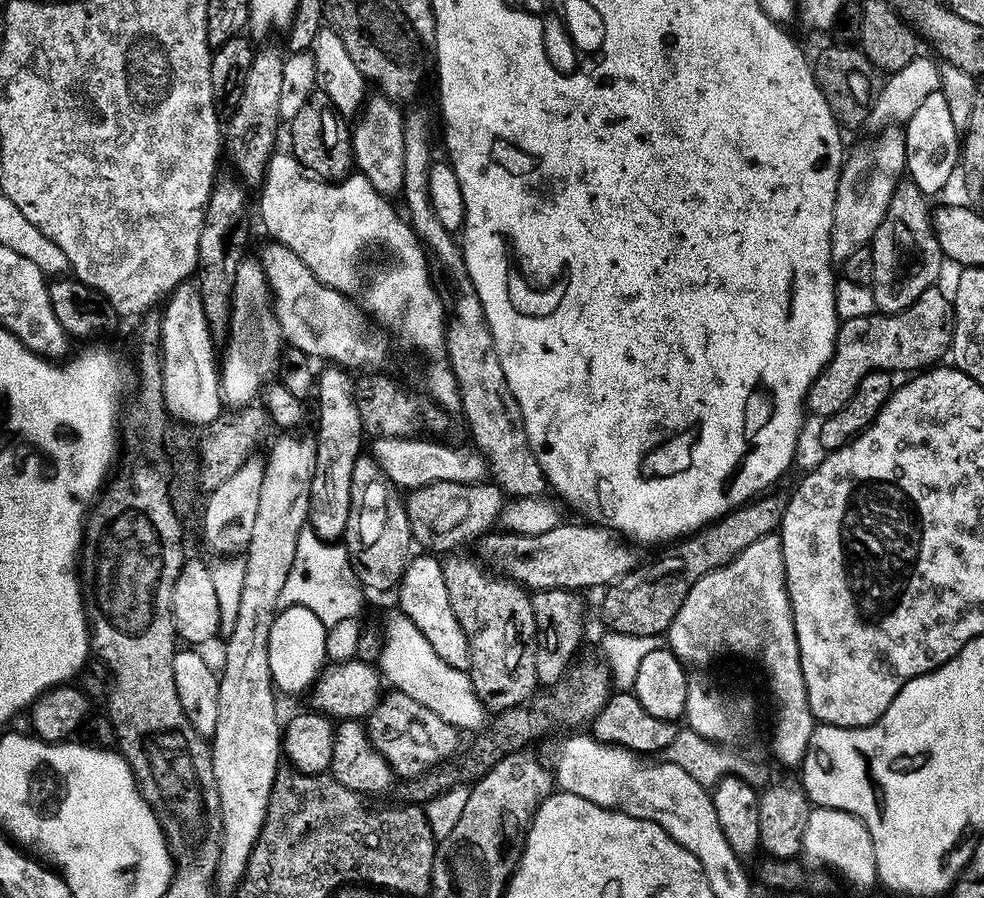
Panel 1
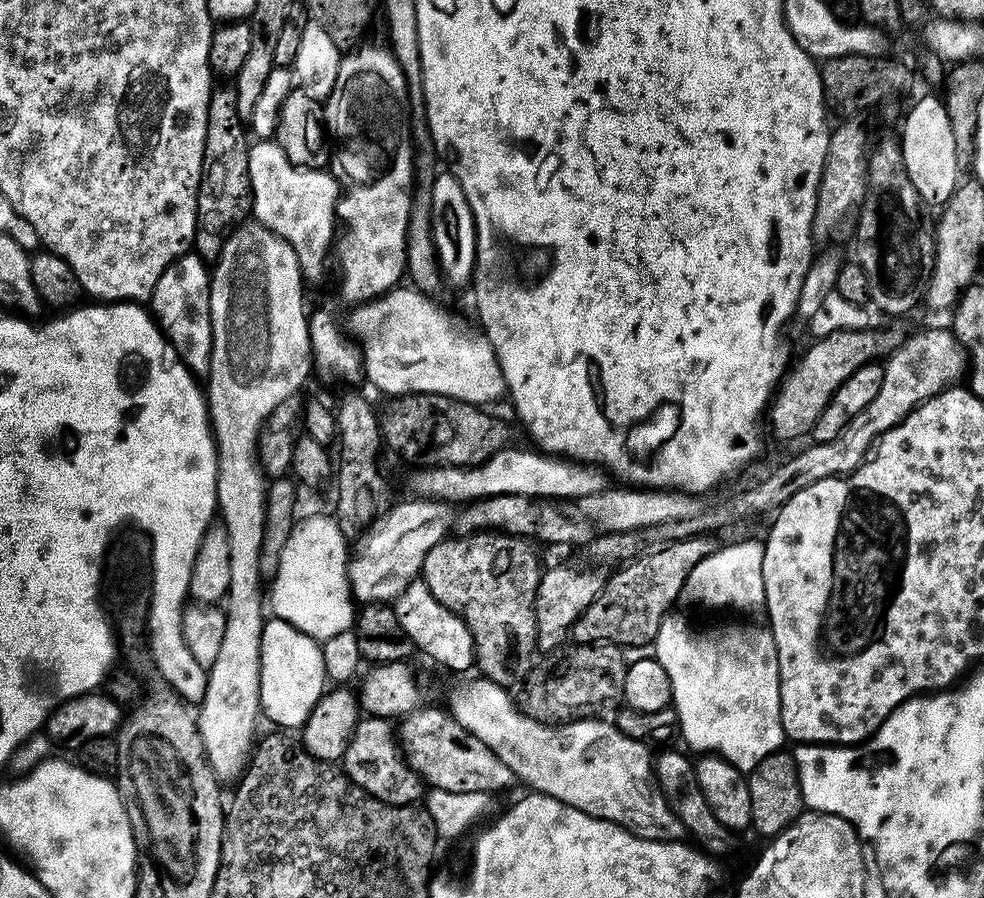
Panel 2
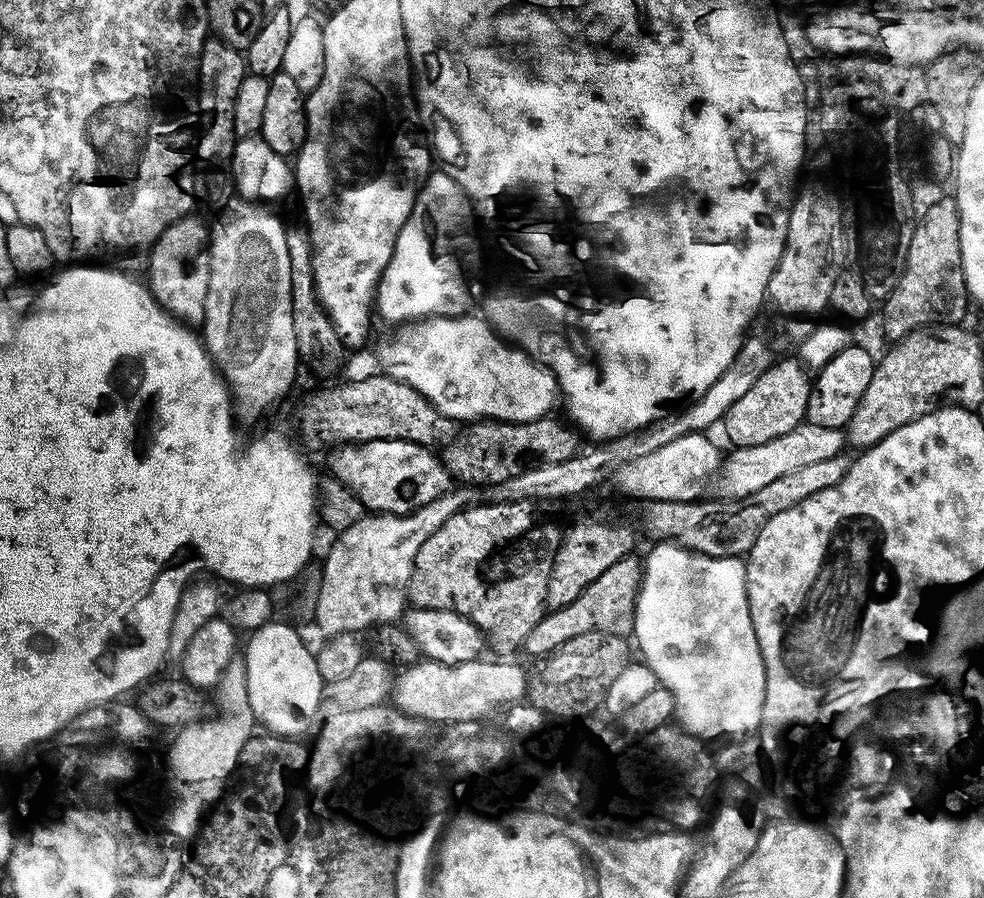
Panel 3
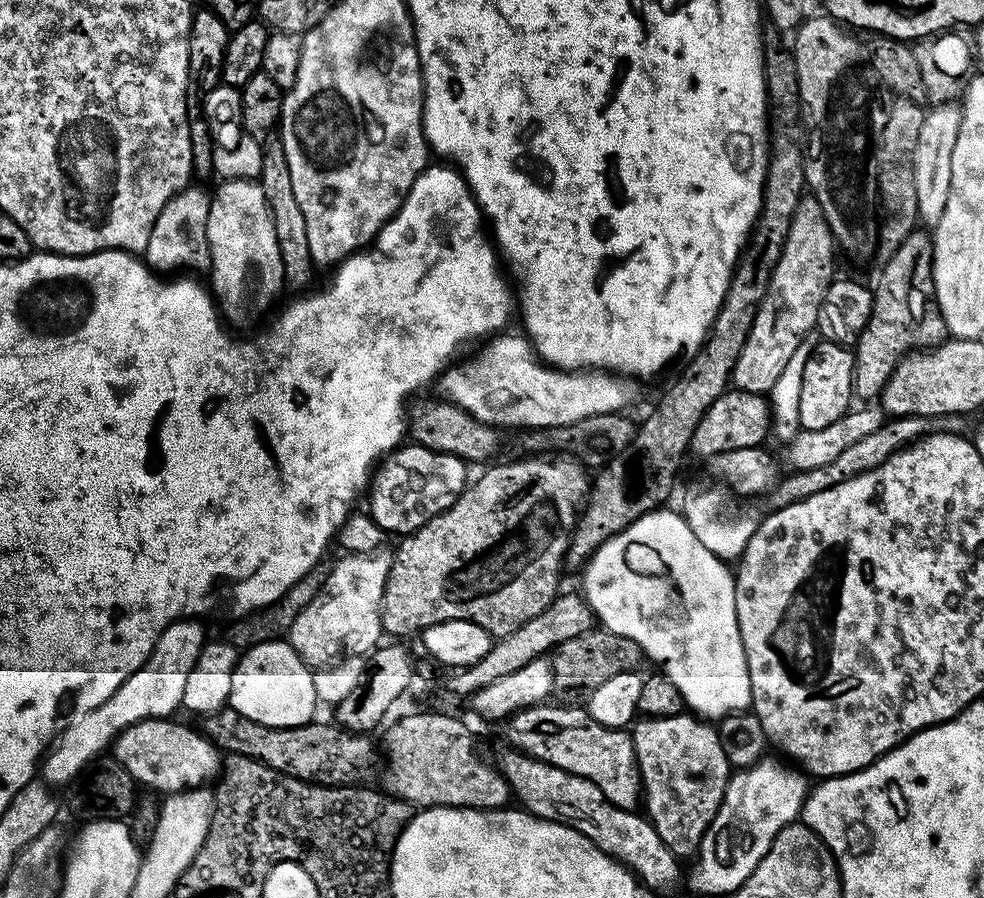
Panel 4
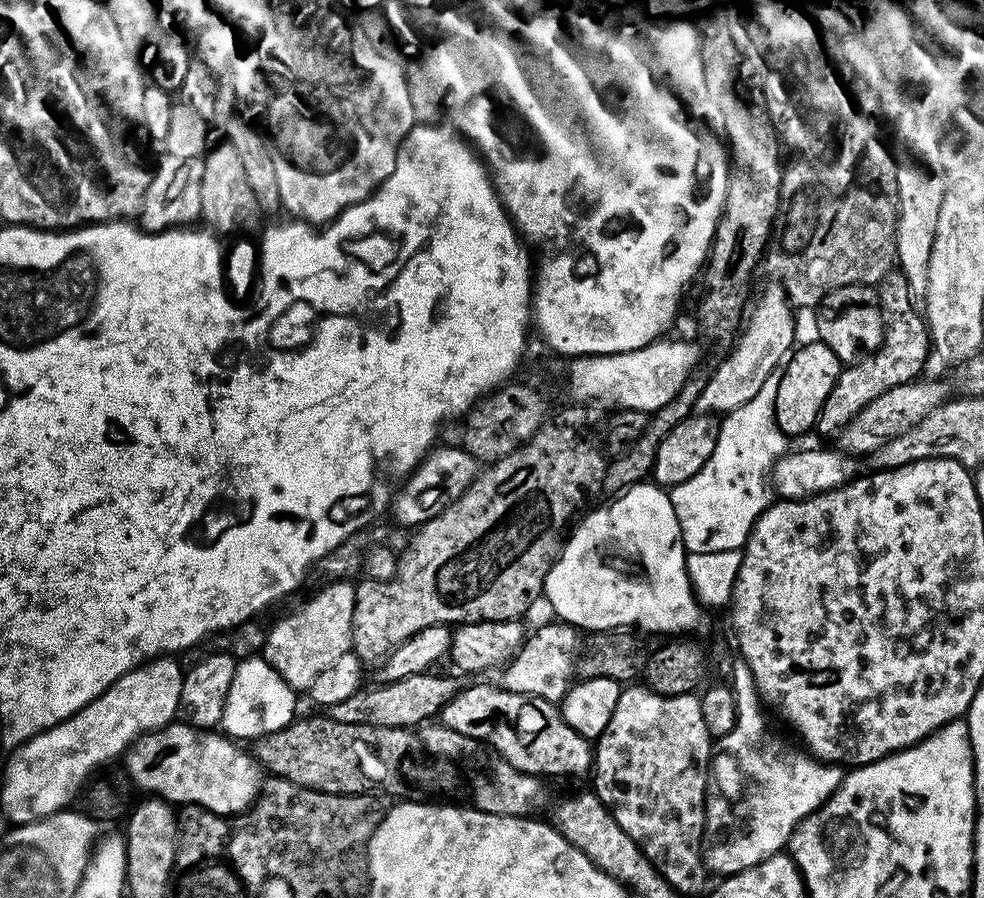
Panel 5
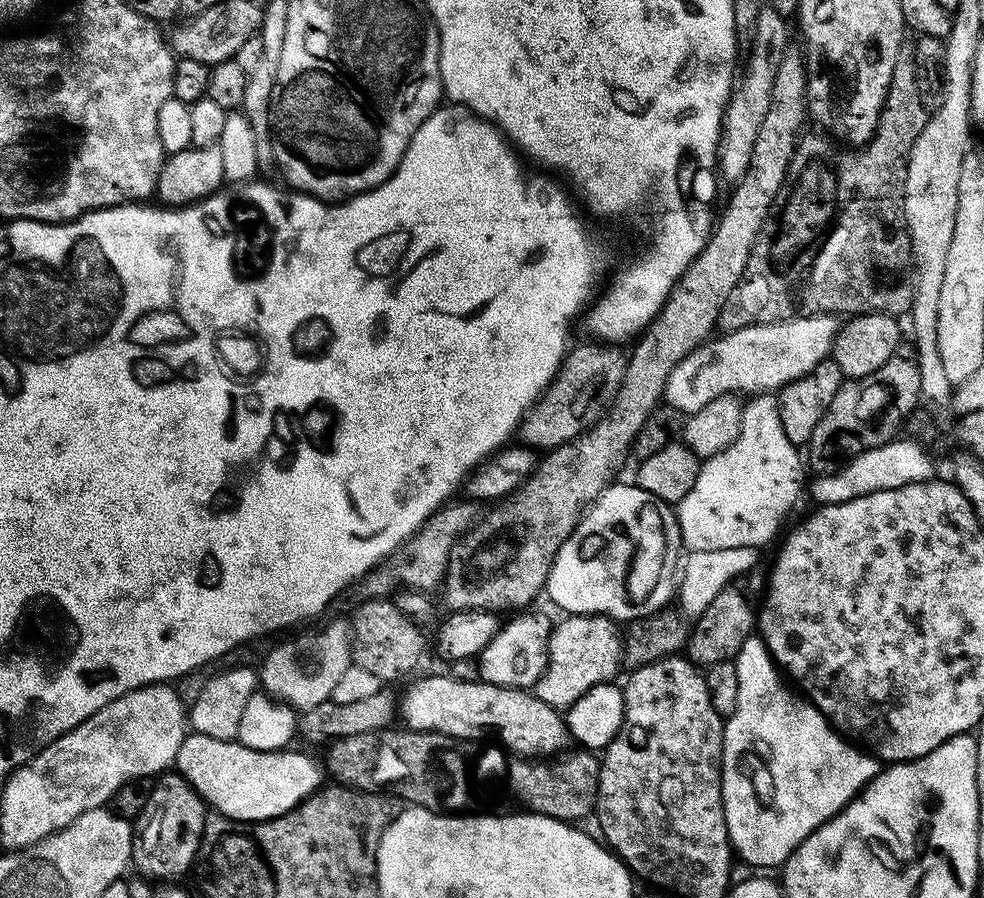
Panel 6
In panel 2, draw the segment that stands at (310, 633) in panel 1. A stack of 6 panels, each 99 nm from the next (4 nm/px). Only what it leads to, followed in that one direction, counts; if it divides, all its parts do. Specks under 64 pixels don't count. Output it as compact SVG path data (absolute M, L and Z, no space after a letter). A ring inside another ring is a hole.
M273 618L265 623L260 652L260 708L277 727L286 730L303 727L310 710L323 696L328 679L321 650L319 641L290 622Z

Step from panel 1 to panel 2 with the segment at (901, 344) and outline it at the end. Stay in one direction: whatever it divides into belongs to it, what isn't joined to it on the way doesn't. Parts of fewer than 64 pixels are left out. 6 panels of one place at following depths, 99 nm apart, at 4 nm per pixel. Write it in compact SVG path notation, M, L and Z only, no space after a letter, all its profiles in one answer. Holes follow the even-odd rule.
M868 328L843 329L841 332L826 334L811 342L813 344L801 354L796 369L794 364L787 373L786 379L781 383L770 404L770 432L780 440L807 437L812 431L814 422L818 422L818 414L822 414L830 398L834 398L834 390L838 390L838 386L842 386L842 382L846 382L846 378L850 378L854 370L877 359L876 344L880 348L889 347L886 337L880 336L876 340L875 334Z

